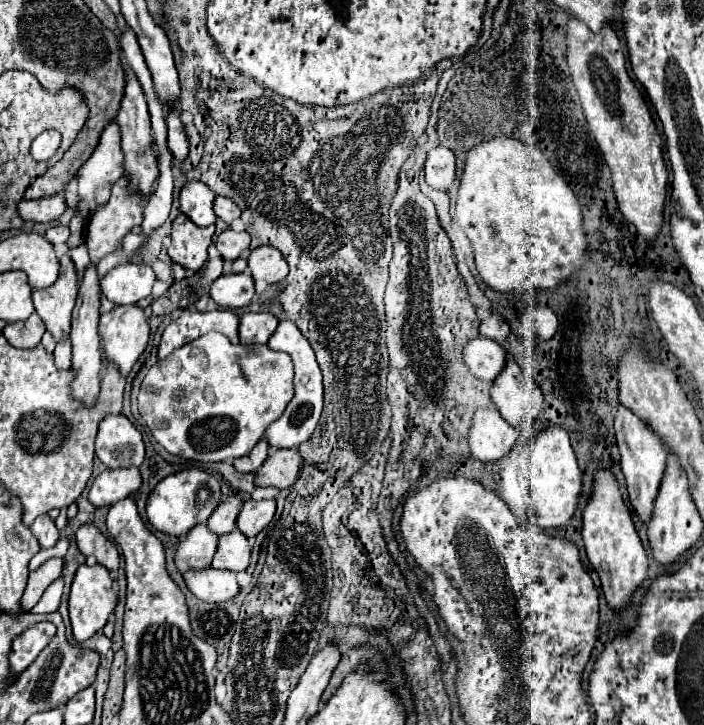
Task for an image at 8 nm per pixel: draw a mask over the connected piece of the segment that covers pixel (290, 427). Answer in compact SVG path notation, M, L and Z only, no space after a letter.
M281 321L277 331L271 335L269 339L269 349L273 351L285 351L293 365L295 365L295 397L291 399L291 403L287 405L285 413L269 425L265 437L267 437L267 443L271 447L277 447L277 449L299 449L301 443L305 443L311 433L315 431L315 425L321 417L321 409L323 409L323 381L321 381L321 369L315 361L315 353L309 345L309 341L301 335L301 331L297 329L295 323L291 321Z

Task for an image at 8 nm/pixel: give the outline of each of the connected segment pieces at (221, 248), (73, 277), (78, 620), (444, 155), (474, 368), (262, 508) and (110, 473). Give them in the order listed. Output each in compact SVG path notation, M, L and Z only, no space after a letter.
M225 229L223 233L217 235L215 247L221 253L221 257L225 261L235 261L241 257L243 251L249 249L249 233L247 231L233 231L233 229Z
M61 255L59 279L47 289L33 291L33 303L37 315L43 319L47 331L59 341L69 335L69 317L77 297L77 271L69 255Z
M81 565L75 573L73 585L71 585L71 595L69 595L69 617L71 617L71 627L73 627L73 637L75 641L85 641L93 637L99 629L105 627L109 617L113 615L117 607L117 593L113 589L113 581L109 577L109 571L103 565Z
M435 147L425 159L425 179L429 187L447 191L455 181L455 155L447 147Z
M477 337L465 345L465 365L481 381L495 381L507 363L507 351L487 337Z
M275 499L269 501L245 501L241 507L241 517L237 519L237 527L245 537L255 537L263 531L275 515Z
M137 467L107 469L89 489L89 501L93 507L111 507L113 503L129 497L141 487L141 475Z

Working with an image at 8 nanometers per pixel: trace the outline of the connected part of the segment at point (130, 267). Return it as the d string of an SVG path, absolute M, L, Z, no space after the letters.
M123 263L111 269L101 279L101 291L109 301L117 305L129 305L151 295L153 283L155 283L155 273L149 265Z

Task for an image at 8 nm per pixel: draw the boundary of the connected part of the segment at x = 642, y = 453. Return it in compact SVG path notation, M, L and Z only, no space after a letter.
M623 405L619 407L615 415L615 437L617 437L617 447L621 451L621 471L627 481L629 505L643 523L649 523L651 513L653 513L653 503L655 503L655 497L657 497L657 491L665 473L667 451L661 445L659 437L637 415L629 413L629 409L625 409Z

